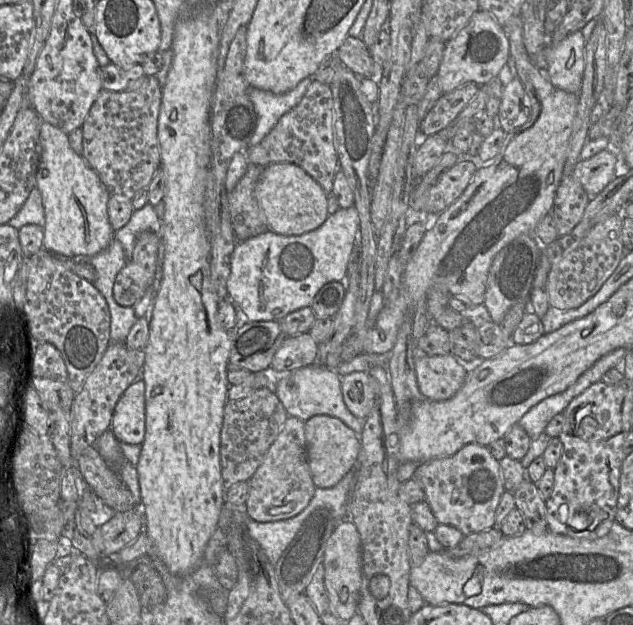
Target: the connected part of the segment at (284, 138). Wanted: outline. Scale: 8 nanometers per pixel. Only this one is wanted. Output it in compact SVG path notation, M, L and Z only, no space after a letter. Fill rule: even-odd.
M312 80L300 103L285 113L259 144L249 146L243 152L250 164L261 167L282 162L298 165L329 195L332 193L334 178L339 169L333 120L333 97L330 86Z

